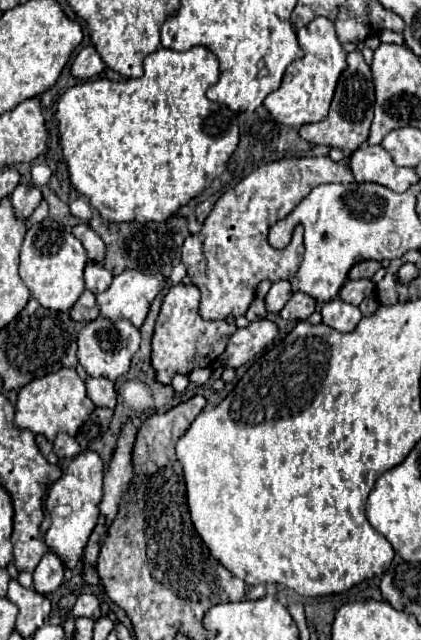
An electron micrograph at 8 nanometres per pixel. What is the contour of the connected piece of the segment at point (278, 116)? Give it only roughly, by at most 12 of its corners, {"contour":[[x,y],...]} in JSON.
{"contour":[[330,19],[298,31],[304,57],[264,99],[278,123],[318,123],[346,69]]}

